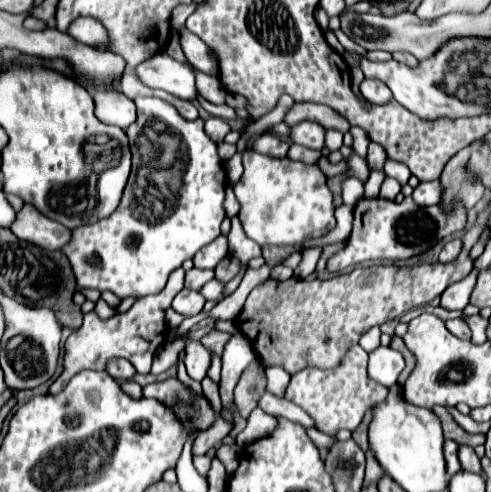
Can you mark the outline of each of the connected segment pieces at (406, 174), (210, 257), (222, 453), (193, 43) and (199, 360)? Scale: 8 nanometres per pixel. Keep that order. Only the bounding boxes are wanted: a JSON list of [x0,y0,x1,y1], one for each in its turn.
[[384,158,410,186],[194,236,228,268],[215,443,242,474],[180,28,214,74],[184,340,212,382]]

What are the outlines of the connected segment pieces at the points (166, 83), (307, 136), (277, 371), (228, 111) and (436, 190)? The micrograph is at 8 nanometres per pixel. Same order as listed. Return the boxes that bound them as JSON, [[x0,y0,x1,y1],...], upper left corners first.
[[136,52,196,100],[292,122,324,150],[266,368,290,398],[197,95,237,120],[412,180,442,206]]

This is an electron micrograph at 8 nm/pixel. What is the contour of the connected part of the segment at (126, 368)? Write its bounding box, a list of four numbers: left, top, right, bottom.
[106,360,136,382]

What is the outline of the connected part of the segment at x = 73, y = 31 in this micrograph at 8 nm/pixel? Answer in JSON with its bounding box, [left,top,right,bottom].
[66,16,110,48]

